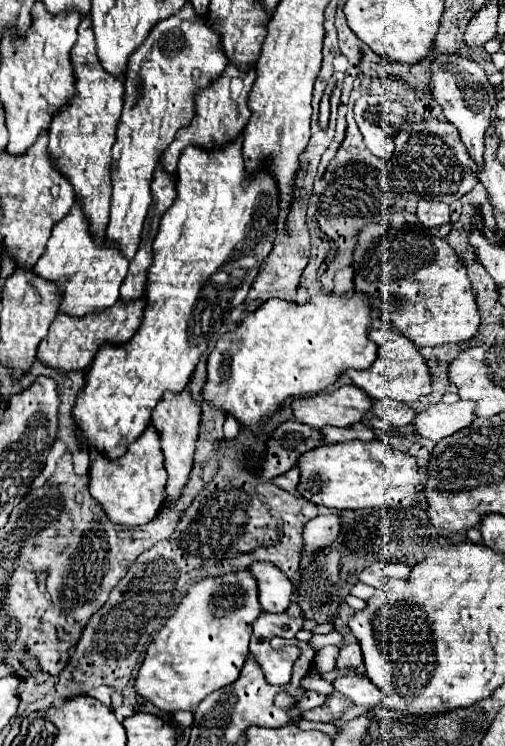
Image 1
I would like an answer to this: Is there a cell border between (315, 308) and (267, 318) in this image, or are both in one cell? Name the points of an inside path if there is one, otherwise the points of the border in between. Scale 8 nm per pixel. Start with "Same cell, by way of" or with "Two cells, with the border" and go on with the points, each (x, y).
Same cell, by way of (291, 314)

